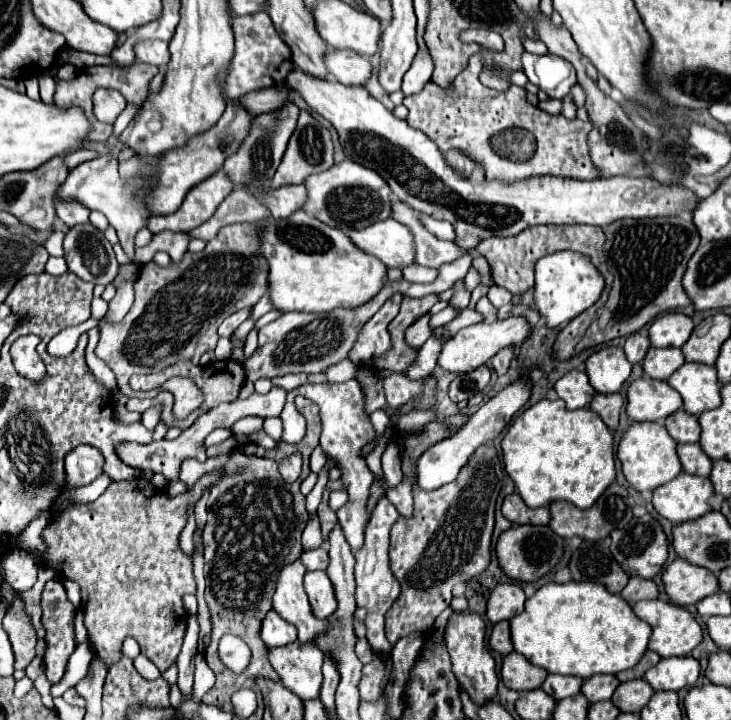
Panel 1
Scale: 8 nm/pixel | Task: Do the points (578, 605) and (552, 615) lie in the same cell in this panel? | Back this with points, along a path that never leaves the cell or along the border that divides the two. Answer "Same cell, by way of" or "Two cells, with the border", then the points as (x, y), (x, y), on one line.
Same cell, by way of (565, 616)

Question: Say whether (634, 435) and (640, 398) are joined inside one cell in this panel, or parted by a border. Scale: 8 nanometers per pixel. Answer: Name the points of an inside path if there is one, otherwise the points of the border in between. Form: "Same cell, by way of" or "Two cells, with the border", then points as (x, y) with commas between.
Two cells, with the border (630, 421), (663, 422)

